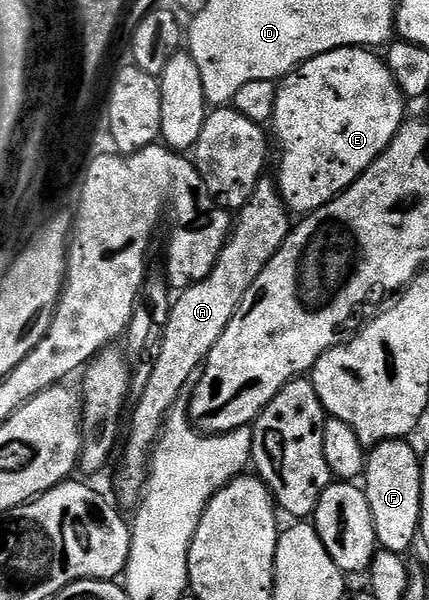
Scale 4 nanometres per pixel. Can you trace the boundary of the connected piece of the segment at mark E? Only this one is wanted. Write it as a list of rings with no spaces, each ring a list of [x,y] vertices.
[[[368,47],[335,49],[302,63],[279,82],[270,122],[274,149],[280,152],[280,166],[274,172],[274,180],[293,214],[307,215],[321,209],[350,188],[386,151],[406,120],[404,92],[388,70],[387,60],[375,57],[372,52]]]

